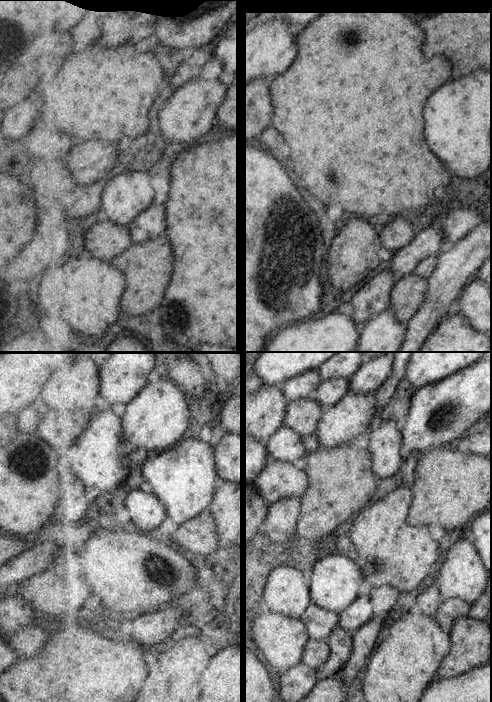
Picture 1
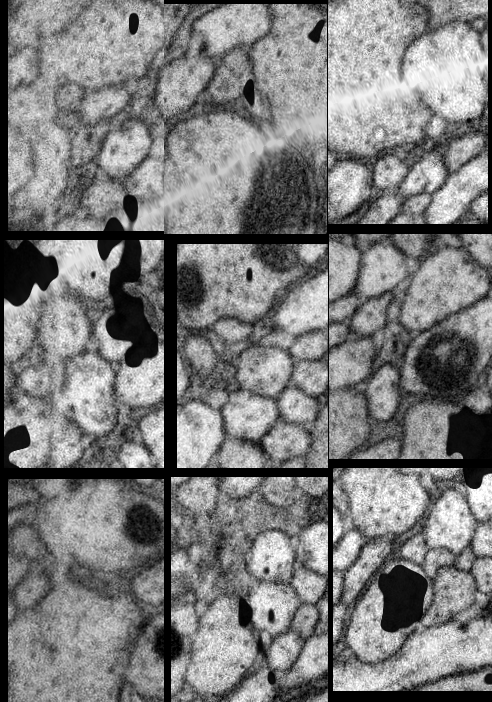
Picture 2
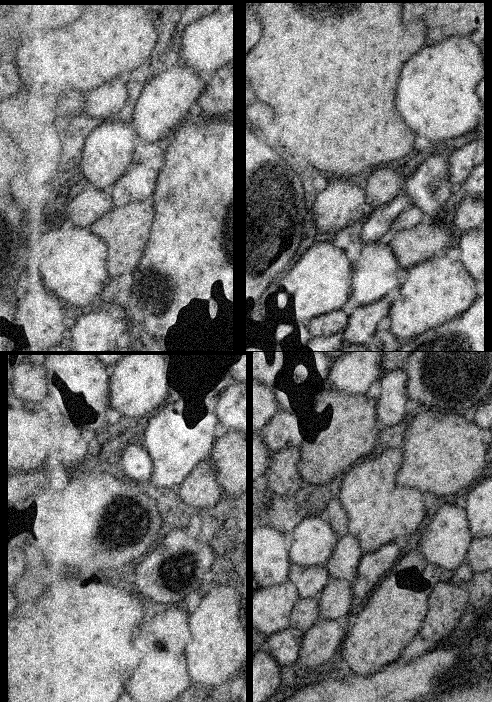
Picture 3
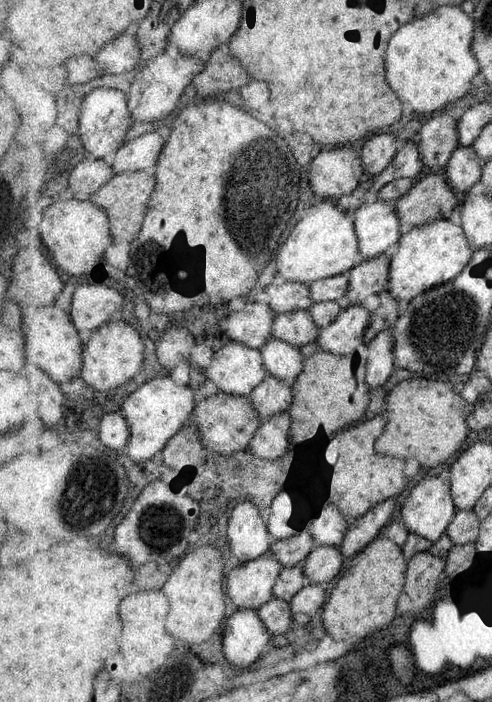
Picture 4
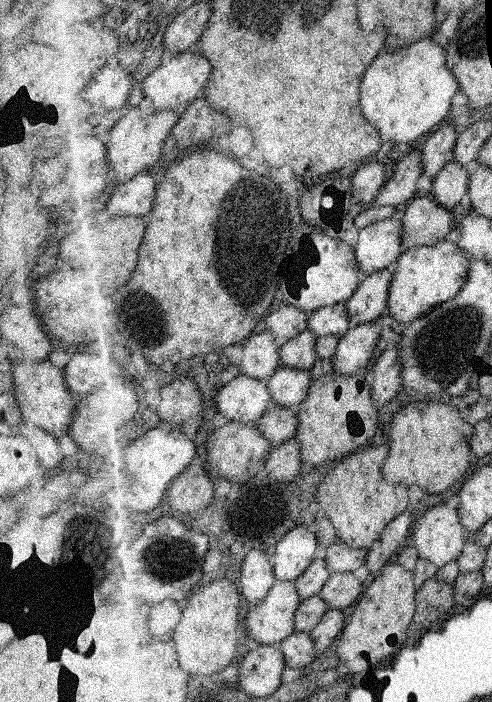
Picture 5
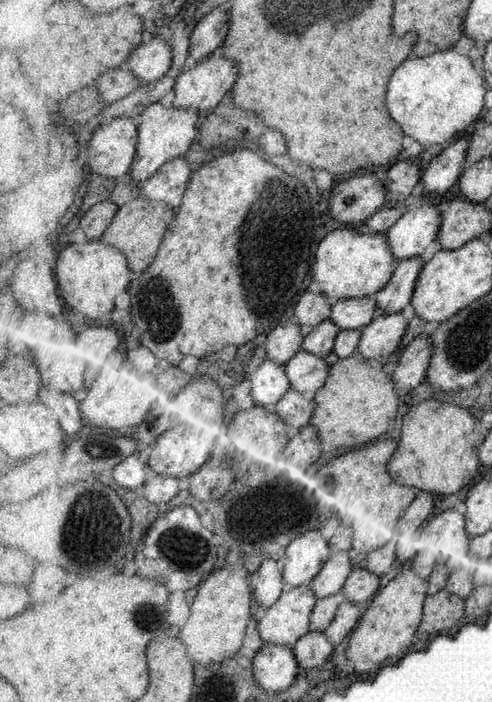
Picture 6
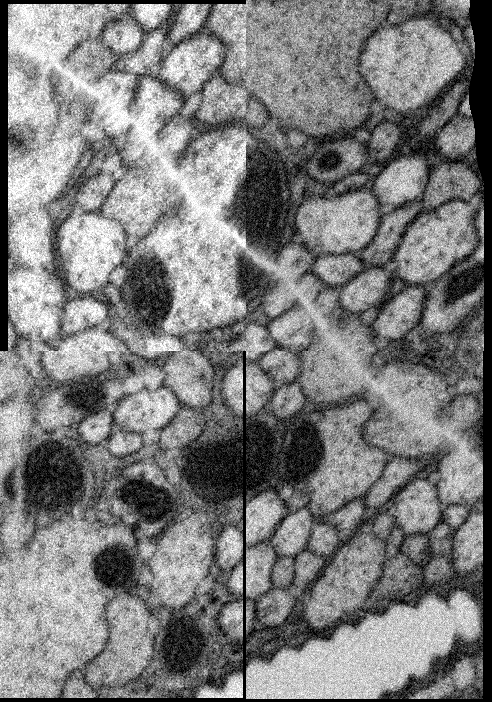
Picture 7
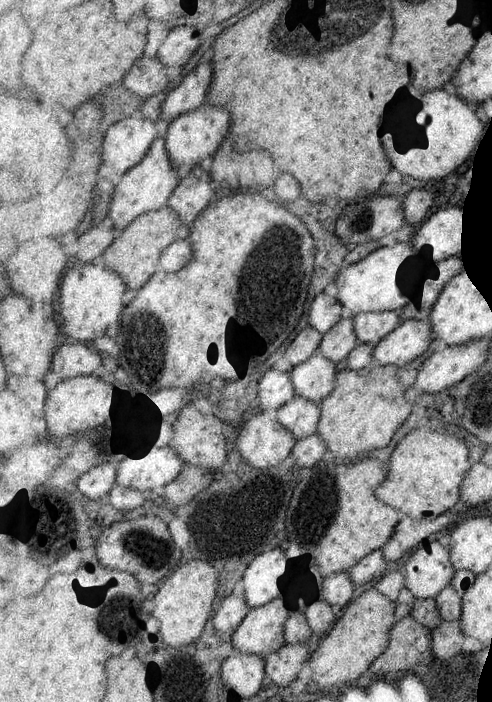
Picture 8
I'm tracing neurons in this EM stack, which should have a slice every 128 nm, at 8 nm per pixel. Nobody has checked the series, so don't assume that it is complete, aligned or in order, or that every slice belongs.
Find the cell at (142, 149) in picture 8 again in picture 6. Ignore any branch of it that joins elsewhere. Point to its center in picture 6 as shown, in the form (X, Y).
(114, 148)

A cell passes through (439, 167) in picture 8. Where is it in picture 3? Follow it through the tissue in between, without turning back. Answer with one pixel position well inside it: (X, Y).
(438, 98)

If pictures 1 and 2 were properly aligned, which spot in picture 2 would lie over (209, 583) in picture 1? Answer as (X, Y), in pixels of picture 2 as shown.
(201, 543)

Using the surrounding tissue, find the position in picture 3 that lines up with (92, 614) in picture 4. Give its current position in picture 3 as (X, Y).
(114, 648)

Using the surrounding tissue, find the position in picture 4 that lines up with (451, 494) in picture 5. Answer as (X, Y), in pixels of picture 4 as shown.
(447, 470)

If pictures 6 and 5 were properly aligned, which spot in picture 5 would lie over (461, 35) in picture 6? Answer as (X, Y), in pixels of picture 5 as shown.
(425, 32)

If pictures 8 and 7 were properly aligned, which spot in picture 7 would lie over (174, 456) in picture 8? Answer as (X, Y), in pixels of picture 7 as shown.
(168, 402)

